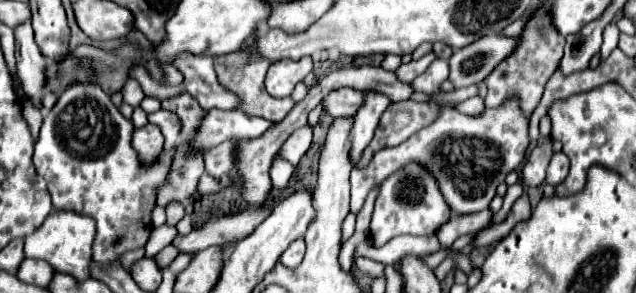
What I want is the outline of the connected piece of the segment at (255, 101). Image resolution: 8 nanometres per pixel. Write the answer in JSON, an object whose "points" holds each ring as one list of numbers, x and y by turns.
{"points":[[254,58,244,68,216,68,218,80,224,88,232,90,240,98,240,110,244,114,260,118,286,118,296,104,292,98,272,98,264,88,264,78,270,62]]}

